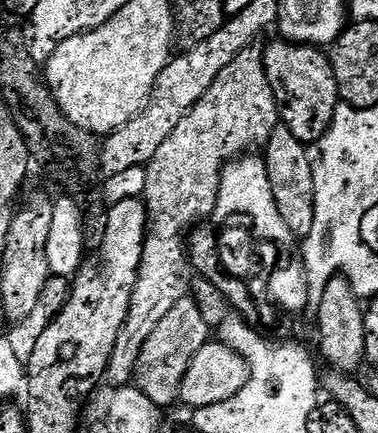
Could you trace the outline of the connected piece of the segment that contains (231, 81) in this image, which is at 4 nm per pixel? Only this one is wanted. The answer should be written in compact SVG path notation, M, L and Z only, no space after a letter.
M253 44L242 48L226 68L210 84L206 96L194 104L194 108L166 136L166 144L154 152L146 167L146 184L142 195L145 210L148 211L148 229L144 232L144 247L142 248L142 264L138 268L138 280L134 284L134 296L130 298L130 312L126 312L126 324L122 324L122 332L118 332L118 340L114 340L114 352L110 352L110 364L103 376L109 387L125 387L136 377L138 356L142 356L142 347L158 323L170 313L170 308L178 304L178 300L189 297L188 274L190 263L186 249L186 235L192 227L211 219L216 212L220 174L229 162L247 155L257 146L263 148L268 145L270 136L276 126L281 125L280 113L274 100L274 92L270 88L270 80L266 76L264 67L264 46Z

